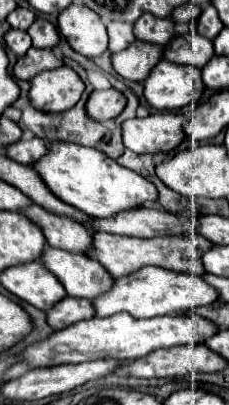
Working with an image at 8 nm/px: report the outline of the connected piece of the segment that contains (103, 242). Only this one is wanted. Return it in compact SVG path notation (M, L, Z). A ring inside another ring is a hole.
M93 233L93 243L91 243L91 249L87 251L87 257L99 261L109 271L111 277L123 277L145 265L155 265L155 267L177 271L177 273L203 275L205 269L201 261L197 267L197 251L201 257L209 247L211 243L199 235L163 235L153 239L139 239L139 237L111 235L111 233Z

